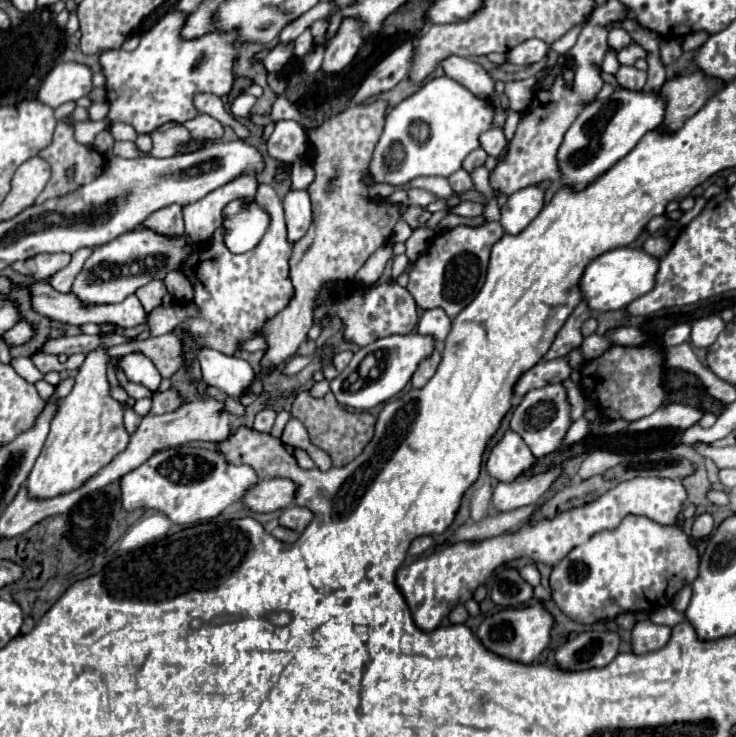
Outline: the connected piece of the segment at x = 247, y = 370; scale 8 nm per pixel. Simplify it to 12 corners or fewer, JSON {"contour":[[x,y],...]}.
{"contour":[[214,349],[198,355],[204,383],[240,399],[258,373]]}

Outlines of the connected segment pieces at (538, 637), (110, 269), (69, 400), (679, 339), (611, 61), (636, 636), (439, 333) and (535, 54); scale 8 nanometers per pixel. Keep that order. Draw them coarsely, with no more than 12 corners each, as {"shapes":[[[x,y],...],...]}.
{"shapes":[[[542,605],[502,609],[476,637],[510,661],[532,663],[548,645]],[[152,229],[100,245],[70,293],[120,303],[188,257],[192,239]],[[106,347],[86,353],[26,481],[80,489],[128,447]],[[678,323],[664,333],[664,345],[690,339],[688,323]],[[608,49],[602,67],[606,73],[616,74],[620,61],[614,49]],[[650,619],[632,629],[632,651],[662,649],[672,629]],[[444,309],[424,311],[418,323],[420,335],[436,337],[442,347],[450,317]],[[540,39],[506,51],[504,63],[524,67],[544,59],[548,45]]]}

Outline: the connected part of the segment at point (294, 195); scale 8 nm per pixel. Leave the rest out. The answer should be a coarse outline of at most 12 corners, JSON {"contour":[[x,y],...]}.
{"contour":[[306,189],[284,195],[290,243],[300,241],[310,223],[312,207]]}

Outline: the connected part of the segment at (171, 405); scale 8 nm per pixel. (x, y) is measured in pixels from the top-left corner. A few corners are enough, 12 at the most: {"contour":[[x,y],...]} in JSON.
{"contour":[[174,389],[152,397],[149,414],[164,415],[180,407]]}

